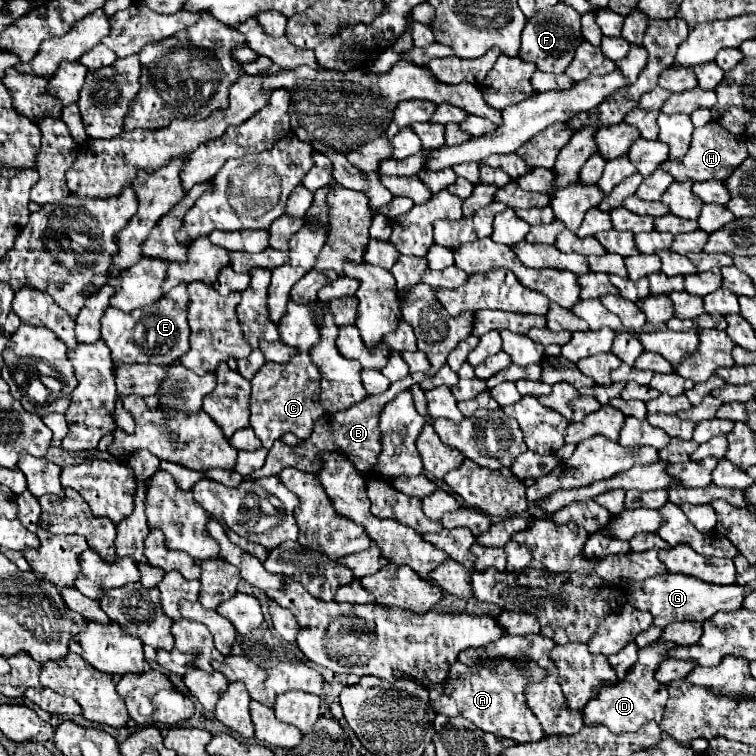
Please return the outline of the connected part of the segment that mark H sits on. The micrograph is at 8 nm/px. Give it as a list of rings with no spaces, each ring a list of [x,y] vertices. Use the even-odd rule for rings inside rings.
[[[709,122],[701,128],[693,130],[693,140],[685,156],[675,160],[665,160],[661,164],[661,170],[669,172],[677,182],[693,180],[693,182],[705,182],[705,180],[721,180],[725,182],[733,168],[737,168],[747,158],[747,142],[743,136],[733,136],[729,130],[725,130],[717,122]]]

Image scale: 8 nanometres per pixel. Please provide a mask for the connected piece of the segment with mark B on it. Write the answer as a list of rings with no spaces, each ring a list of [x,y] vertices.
[[[367,396],[361,404],[355,404],[355,408],[347,408],[345,412],[337,412],[333,416],[323,414],[321,420],[317,420],[309,440],[303,440],[303,442],[299,442],[295,446],[289,446],[283,440],[275,440],[273,448],[267,454],[267,460],[265,460],[263,468],[253,472],[251,480],[259,480],[261,476],[279,474],[287,466],[299,468],[299,470],[309,472],[309,474],[317,474],[323,468],[321,456],[325,452],[341,452],[341,454],[345,454],[347,460],[357,468],[357,472],[365,480],[385,480],[385,476],[381,476],[377,472],[377,468],[375,468],[377,466],[377,458],[381,454],[381,430],[379,430],[379,414],[381,414],[381,410],[383,410],[383,406],[379,406],[379,396]]]

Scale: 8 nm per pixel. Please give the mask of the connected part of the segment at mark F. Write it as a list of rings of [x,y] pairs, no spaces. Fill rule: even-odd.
[[[559,2],[551,8],[539,10],[533,18],[527,18],[523,36],[521,36],[521,60],[533,62],[541,72],[561,74],[573,62],[577,46],[583,42],[581,36],[581,16],[567,4]]]

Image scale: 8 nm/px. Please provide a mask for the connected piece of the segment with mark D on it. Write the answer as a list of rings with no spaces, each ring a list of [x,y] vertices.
[[[657,640],[651,646],[641,648],[639,660],[629,670],[629,676],[625,680],[619,680],[617,684],[613,684],[613,688],[601,688],[601,692],[593,700],[589,700],[589,704],[583,708],[583,722],[587,726],[603,724],[613,734],[635,732],[645,722],[651,722],[651,720],[661,722],[661,716],[663,716],[663,710],[667,704],[667,686],[663,682],[655,680],[655,672],[671,648],[675,648],[675,644],[665,642],[665,640]]]

